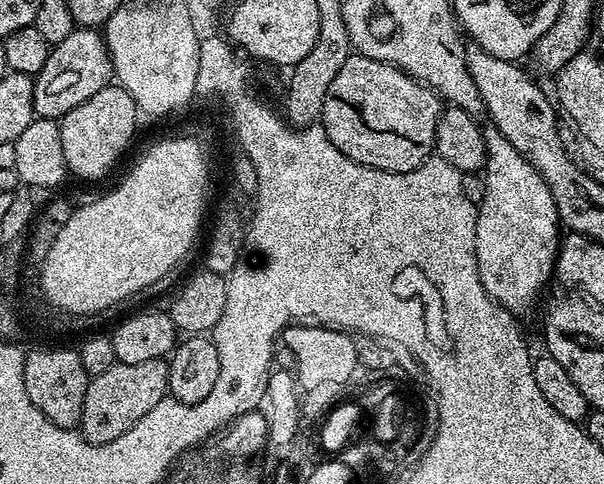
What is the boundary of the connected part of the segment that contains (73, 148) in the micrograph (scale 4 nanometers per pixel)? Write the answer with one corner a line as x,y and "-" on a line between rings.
121,86
98,90
94,98
86,98
82,106
74,106
58,123
62,130
62,150
66,154
68,171
73,177
100,180
120,160
136,132
138,109
134,98

